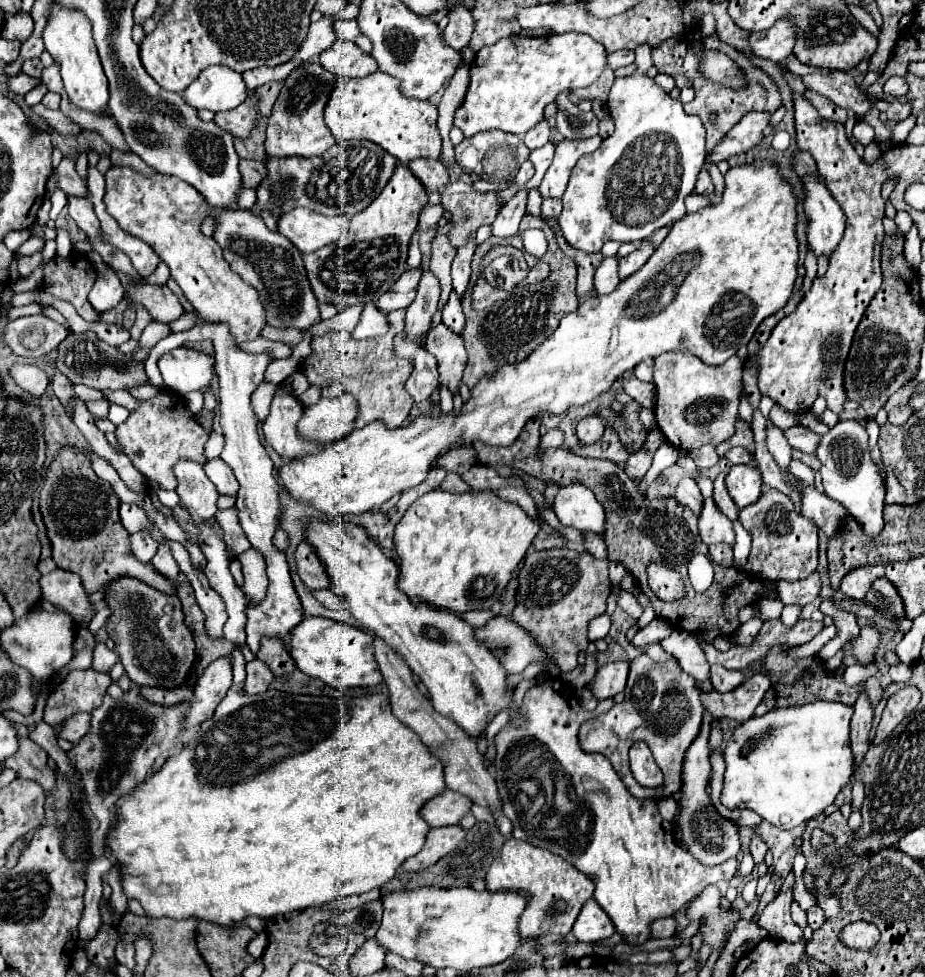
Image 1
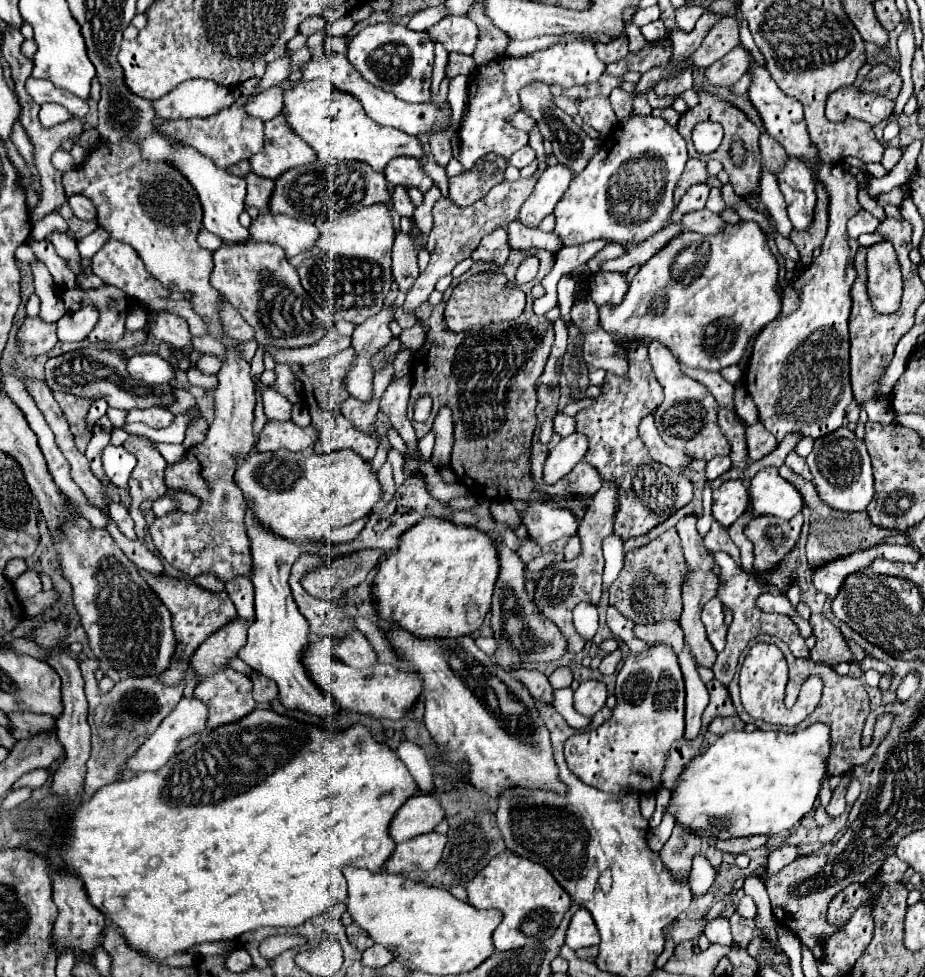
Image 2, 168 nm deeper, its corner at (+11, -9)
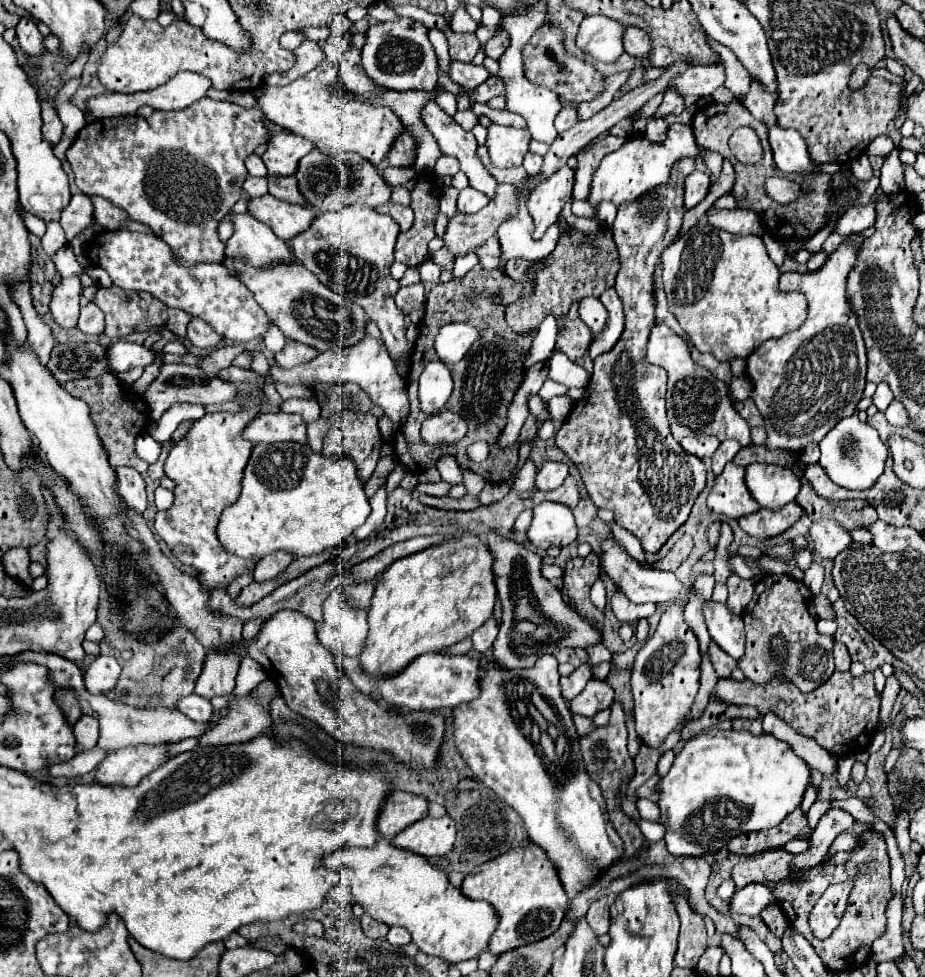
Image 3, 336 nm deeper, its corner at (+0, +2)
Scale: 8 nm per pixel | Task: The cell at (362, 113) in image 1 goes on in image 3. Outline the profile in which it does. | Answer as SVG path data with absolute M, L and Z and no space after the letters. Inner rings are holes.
M323 61L311 73L295 79L285 87L265 85L263 93L257 97L257 107L267 119L311 141L327 157L359 153L363 159L377 167L383 157L387 157L387 149L391 149L395 137L403 131L399 119L391 115L389 109L351 101L351 97L335 97L335 93L327 89L327 83L335 85L335 79L331 73L331 65Z

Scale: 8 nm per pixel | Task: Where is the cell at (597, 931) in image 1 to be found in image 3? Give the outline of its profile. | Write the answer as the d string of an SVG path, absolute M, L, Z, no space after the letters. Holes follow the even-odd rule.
M617 893L597 899L587 911L587 923L597 935L605 935L609 931L609 907L617 899Z

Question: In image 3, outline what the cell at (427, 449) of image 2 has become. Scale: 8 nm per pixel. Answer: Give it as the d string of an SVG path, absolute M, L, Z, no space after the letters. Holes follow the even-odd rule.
M443 457L439 463L437 463L437 471L441 473L443 481L451 483L451 485L461 485L463 479L461 479L461 469L459 465L455 463L453 457Z

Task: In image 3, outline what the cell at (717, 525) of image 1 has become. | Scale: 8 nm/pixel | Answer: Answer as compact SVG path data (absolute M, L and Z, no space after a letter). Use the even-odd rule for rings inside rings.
M765 575L757 585L755 585L755 595L751 599L751 603L747 605L745 613L745 633L747 633L747 651L743 655L743 661L737 663L737 667L747 675L747 679L751 679L753 683L769 683L777 677L783 677L785 681L793 683L795 687L799 687L801 691L811 691L817 689L823 681L823 665L827 665L827 669L831 669L831 675L835 671L835 663L833 663L833 643L829 639L825 639L825 635L821 635L817 631L817 613L815 613L815 603L813 603L813 595L811 591L801 583L801 581L793 581L793 577L787 575ZM773 637L783 637L787 643L787 657L783 657L781 661L775 657L773 649L771 649L771 639Z

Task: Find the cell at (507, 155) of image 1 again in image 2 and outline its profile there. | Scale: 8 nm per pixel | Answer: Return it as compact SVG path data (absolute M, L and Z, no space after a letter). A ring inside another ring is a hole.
M488 154L486 158L478 160L470 170L464 170L462 174L448 178L450 198L458 206L474 204L476 200L484 198L492 186L506 180L504 178L506 168L508 168L508 160L504 156Z

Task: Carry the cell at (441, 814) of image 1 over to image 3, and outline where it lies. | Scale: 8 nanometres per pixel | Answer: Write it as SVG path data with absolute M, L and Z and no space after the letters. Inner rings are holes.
M391 791L381 805L377 831L381 837L391 839L407 825L419 821L419 817L427 817L427 801L423 797L405 791Z

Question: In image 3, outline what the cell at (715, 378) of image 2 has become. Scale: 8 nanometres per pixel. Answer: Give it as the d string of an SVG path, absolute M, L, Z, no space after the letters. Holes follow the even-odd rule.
M655 285L655 319L658 322L665 323L670 328L672 328L677 335L679 335L682 339L685 340L688 347L692 346L692 341L689 335L687 335L683 329L681 329L678 321L675 316L669 312L666 295L662 289Z

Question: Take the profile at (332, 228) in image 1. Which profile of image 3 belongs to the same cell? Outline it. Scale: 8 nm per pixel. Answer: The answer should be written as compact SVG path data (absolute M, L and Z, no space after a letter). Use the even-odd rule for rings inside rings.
M271 195L249 199L247 209L257 221L269 225L283 241L289 241L291 237L303 233L303 229L307 229L307 225L311 225L315 219L315 213L311 209L275 199Z

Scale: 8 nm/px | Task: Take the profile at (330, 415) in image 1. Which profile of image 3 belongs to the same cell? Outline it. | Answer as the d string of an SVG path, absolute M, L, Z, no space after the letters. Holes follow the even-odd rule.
M283 411L261 413L243 429L243 439L253 445L279 441L295 441L307 445L307 429L299 415L289 415Z

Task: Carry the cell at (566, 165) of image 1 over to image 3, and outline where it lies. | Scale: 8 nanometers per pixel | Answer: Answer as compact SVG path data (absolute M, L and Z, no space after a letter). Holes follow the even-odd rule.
M563 167L555 171L549 179L545 179L545 183L539 183L527 195L527 209L535 223L535 241L539 241L545 231L559 219L567 197L571 197L573 175L575 173L569 167Z

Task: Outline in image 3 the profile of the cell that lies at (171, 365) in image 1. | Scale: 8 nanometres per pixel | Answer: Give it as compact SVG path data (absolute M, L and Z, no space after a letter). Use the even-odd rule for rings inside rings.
M119 339L107 347L107 363L111 373L125 373L133 367L147 367L155 359L155 353L143 345Z

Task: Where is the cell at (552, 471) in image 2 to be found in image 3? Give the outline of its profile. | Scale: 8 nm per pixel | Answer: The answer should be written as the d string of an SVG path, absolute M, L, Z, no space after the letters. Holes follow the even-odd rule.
M549 461L545 463L539 471L537 471L537 477L535 477L535 489L539 491L553 491L557 489L565 477L569 475L569 469L565 463L555 463L555 461Z

